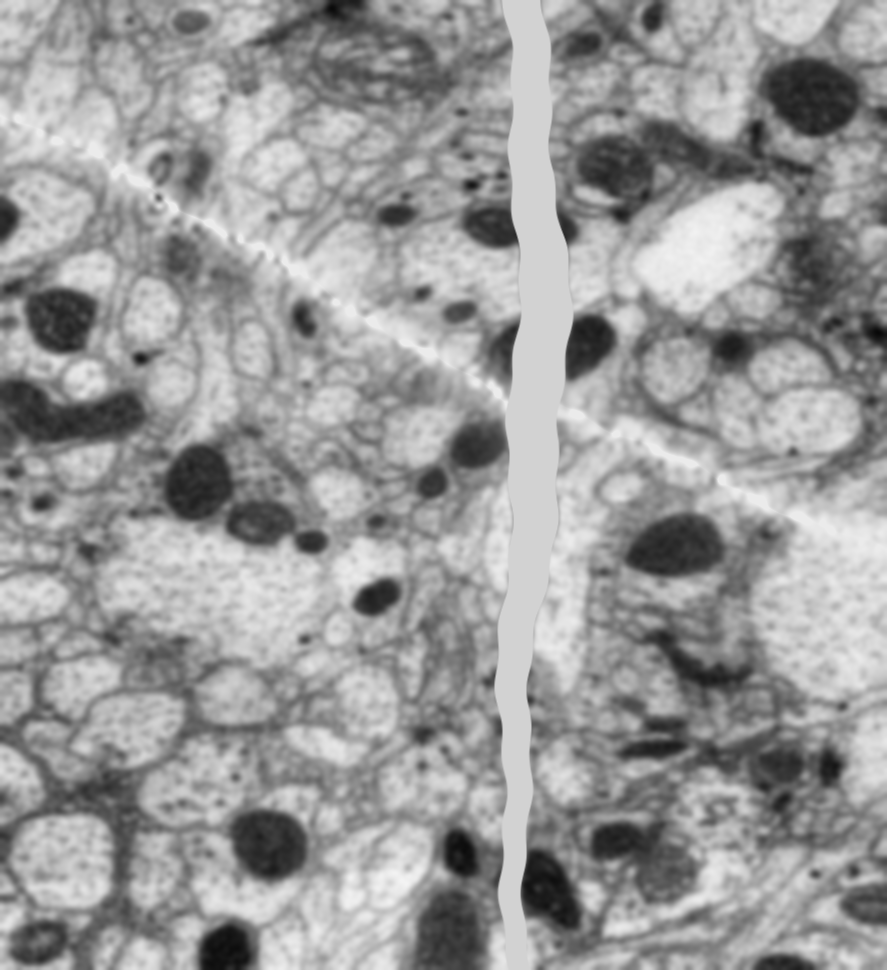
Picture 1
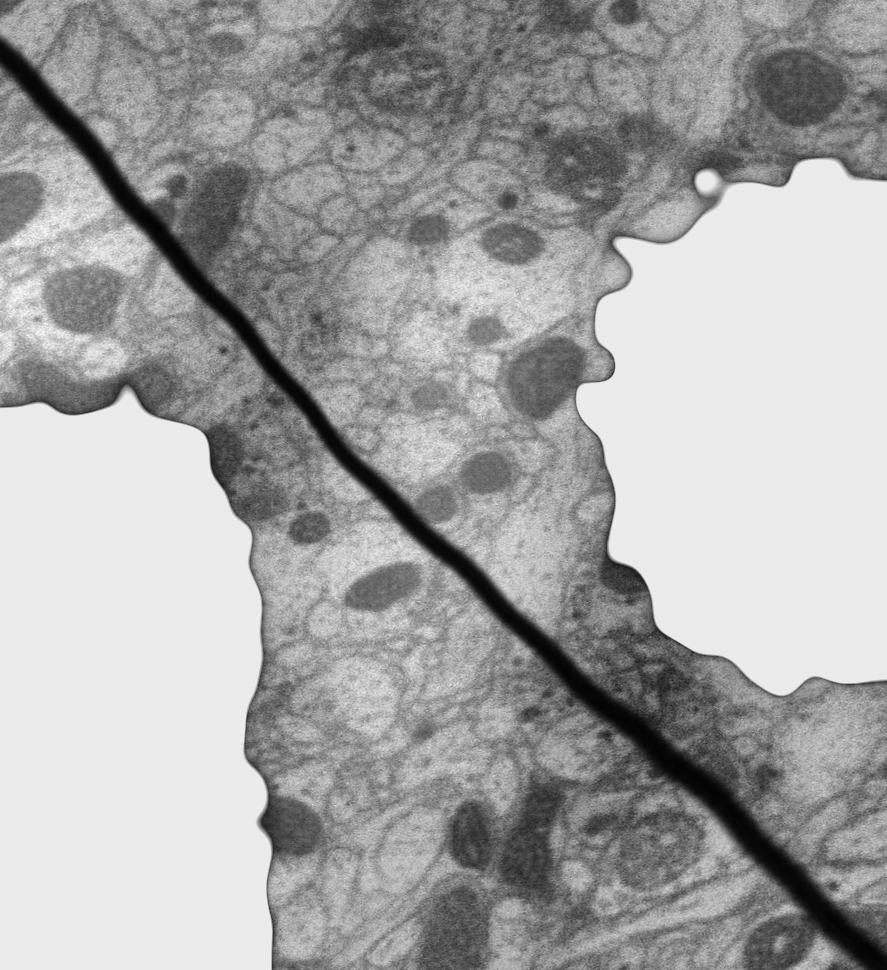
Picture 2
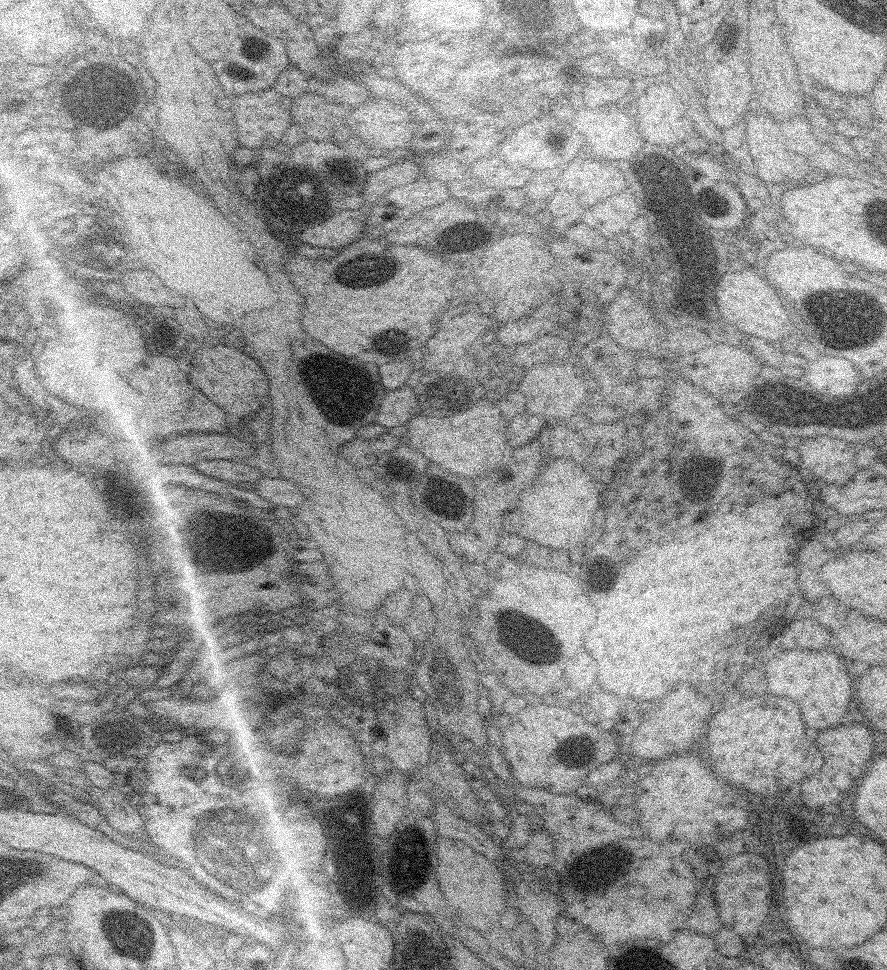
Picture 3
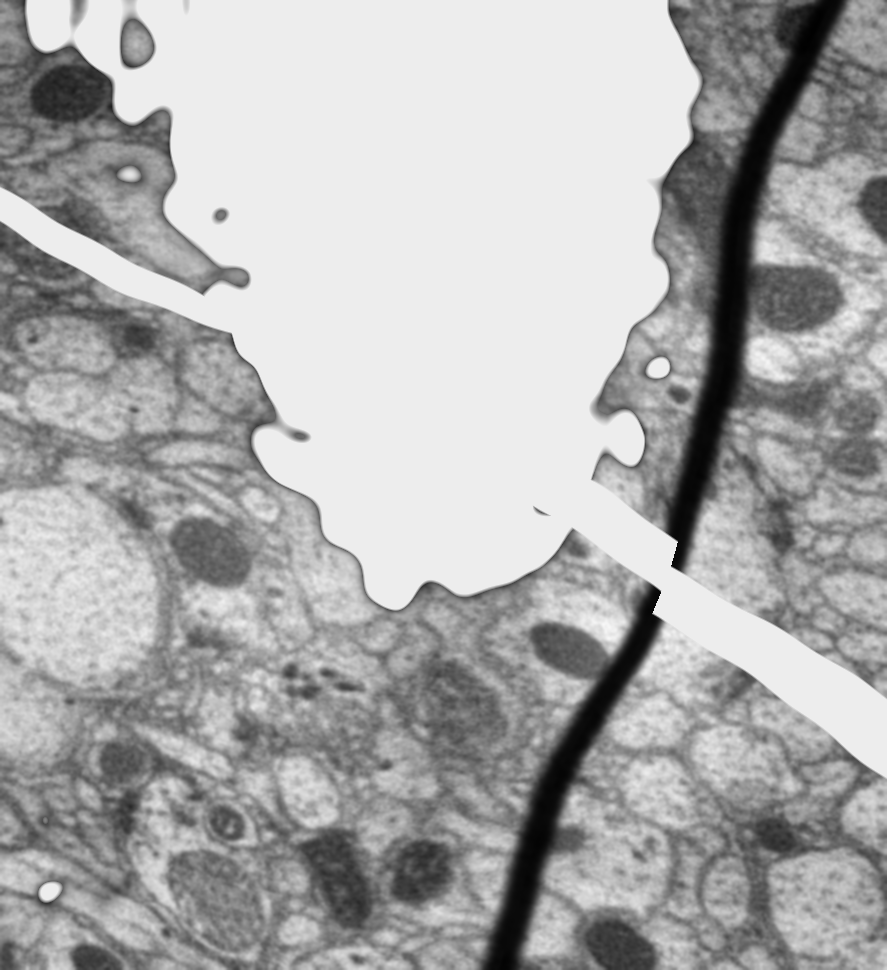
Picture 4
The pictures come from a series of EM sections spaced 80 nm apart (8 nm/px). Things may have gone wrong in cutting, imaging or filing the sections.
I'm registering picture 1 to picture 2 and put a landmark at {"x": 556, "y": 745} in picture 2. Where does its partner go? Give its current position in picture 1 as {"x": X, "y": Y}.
{"x": 555, "y": 760}

